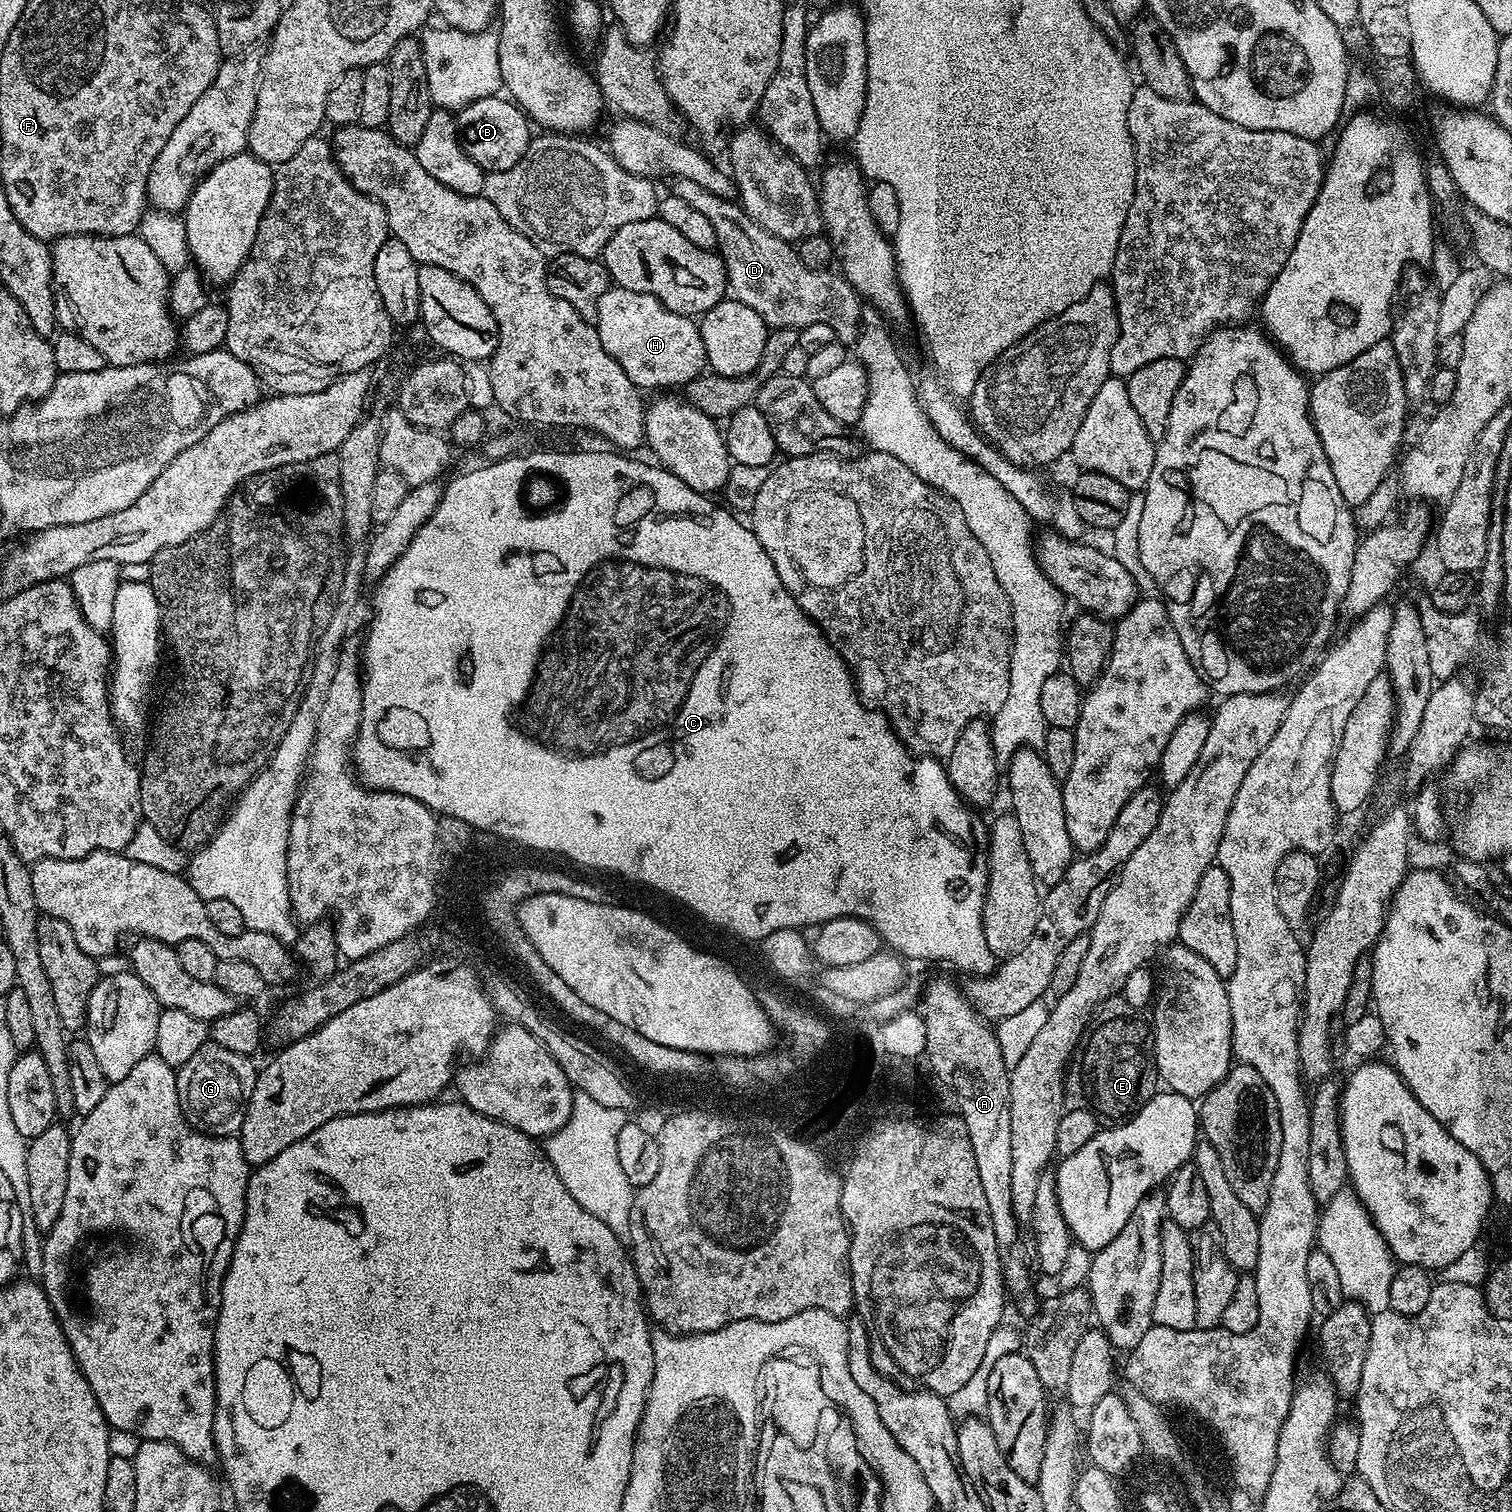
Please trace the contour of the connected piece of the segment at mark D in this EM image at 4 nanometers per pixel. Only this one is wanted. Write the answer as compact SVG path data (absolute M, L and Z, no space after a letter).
M677 177L672 183L671 195L681 198L710 219L716 250L724 263L727 287L733 299L757 311L771 329L802 329L821 322L834 329L837 343L855 345L860 336L861 310L864 306L843 275L832 270L814 271L804 266L797 249L789 241L758 226L739 203L711 194L690 179Z

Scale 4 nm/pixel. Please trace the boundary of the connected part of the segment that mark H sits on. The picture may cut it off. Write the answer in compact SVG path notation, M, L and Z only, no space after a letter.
M609 287L598 302L594 323L606 354L626 370L626 378L641 390L679 389L705 371L704 343L697 321L664 308L662 302L650 294Z

